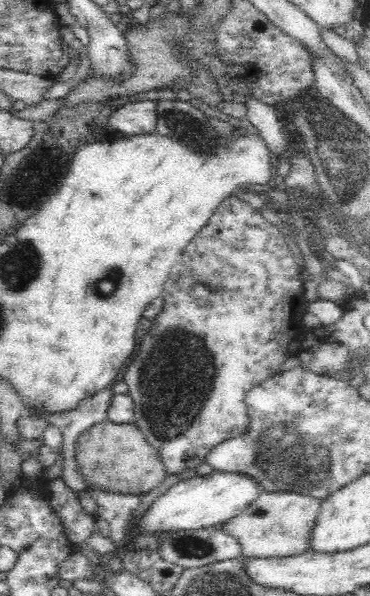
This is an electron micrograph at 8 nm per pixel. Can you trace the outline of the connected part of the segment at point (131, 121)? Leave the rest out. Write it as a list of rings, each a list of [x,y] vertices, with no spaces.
[[[156,101],[127,102],[116,109],[108,119],[117,132],[128,136],[156,131]]]

